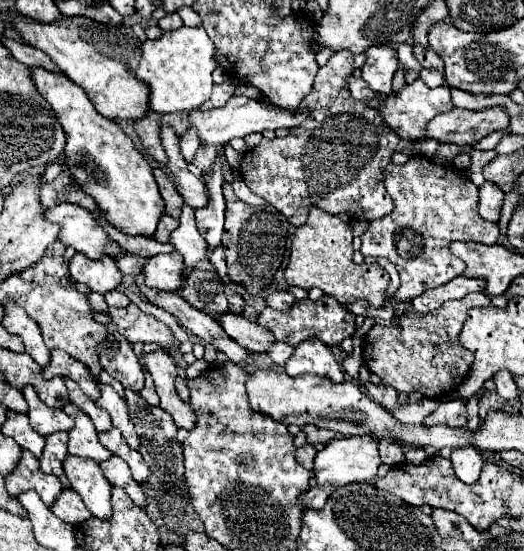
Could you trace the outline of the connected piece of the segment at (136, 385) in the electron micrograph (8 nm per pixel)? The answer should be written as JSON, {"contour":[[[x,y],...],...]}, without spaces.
{"contour":[[[118,331],[108,333],[106,339],[96,345],[96,353],[102,369],[114,379],[118,379],[124,389],[138,393],[144,387],[142,367],[136,359],[136,353],[132,351],[132,345],[124,339],[124,335],[120,335]]]}

